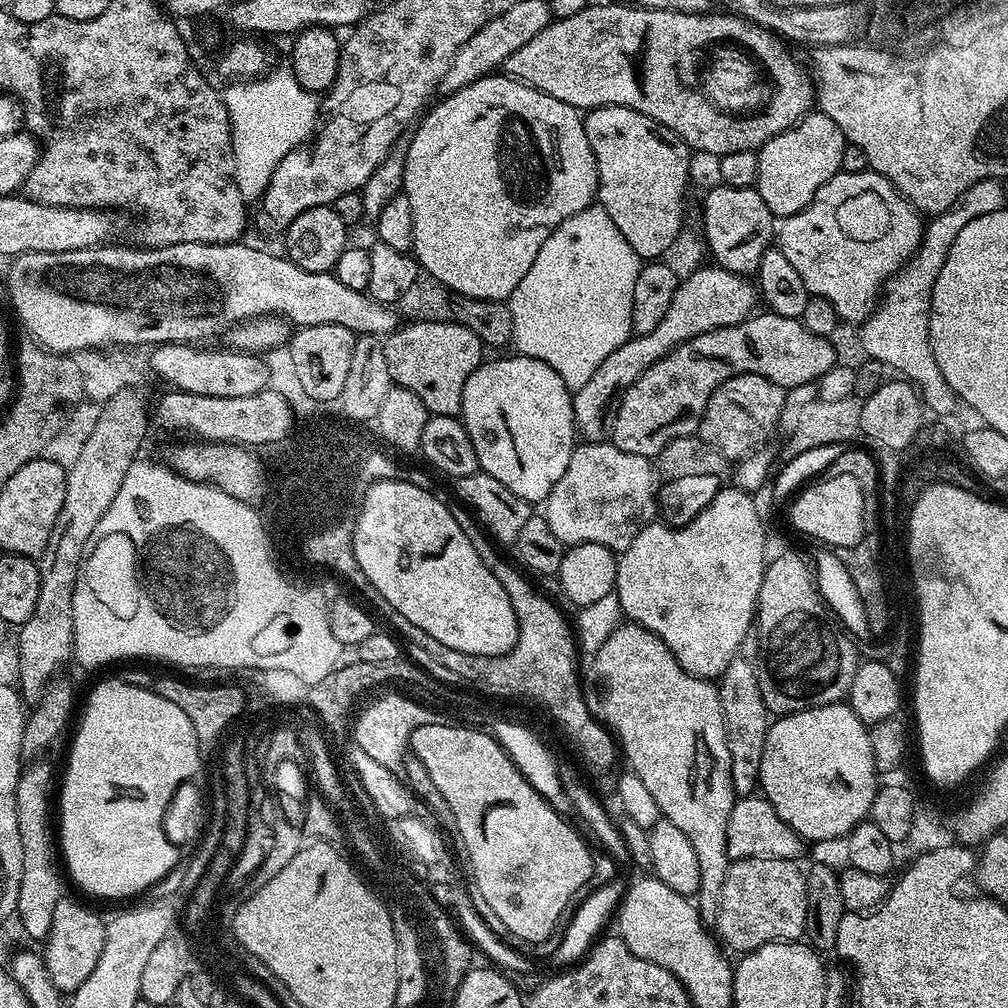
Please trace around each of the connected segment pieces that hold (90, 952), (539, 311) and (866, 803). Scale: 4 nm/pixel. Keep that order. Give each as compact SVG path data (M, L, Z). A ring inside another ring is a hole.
M61 898L54 907L53 921L50 922L48 935L43 941L42 959L54 986L61 994L71 994L90 978L90 970L98 966L98 958L104 945L106 924L96 912L91 912L84 904L75 904L68 898Z
M599 206L584 208L578 214L566 218L546 238L534 266L526 270L526 278L508 297L506 306L512 315L512 338L517 353L532 356L546 362L562 378L569 390L581 388L590 380L590 374L618 350L633 335L632 299L634 282L642 267L640 255L622 238L622 230L614 226L610 214Z
M837 702L835 704L827 704L821 708L807 708L801 712L790 712L781 715L779 718L771 721L767 736L765 738L764 752L761 754L759 787L763 790L763 799L774 806L776 814L782 818L782 822L786 822L792 829L800 835L800 839L805 842L811 840L836 840L847 837L848 833L861 823L871 813L872 803L874 802L874 794L878 787L878 769L874 762L874 754L872 753L872 738L869 729L864 721L854 714L854 710L847 703Z

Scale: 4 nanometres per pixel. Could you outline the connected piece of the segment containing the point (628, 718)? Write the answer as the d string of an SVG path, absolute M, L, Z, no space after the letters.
M617 624L610 638L606 638L606 642L602 642L600 649L594 653L594 660L604 680L603 719L614 733L622 756L624 752L628 759L627 767L650 790L661 817L674 822L674 826L686 834L690 846L694 846L694 854L698 854L698 870L702 870L702 882L696 891L694 903L700 909L700 919L705 925L715 925L718 902L722 902L722 882L726 880L730 863L726 826L730 822L730 810L738 799L731 782L731 758L727 748L720 689L711 679L686 671L676 661L666 642L640 624Z

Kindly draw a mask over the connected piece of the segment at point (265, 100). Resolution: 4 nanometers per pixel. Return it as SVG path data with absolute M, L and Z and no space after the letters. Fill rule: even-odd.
M291 71L266 75L261 75L261 80L252 78L247 82L229 83L229 88L222 92L224 105L228 107L228 120L232 124L238 190L248 202L255 201L263 193L278 162L282 162L286 154L297 151L303 145L300 143L304 139L307 141L318 128L317 97L307 92Z

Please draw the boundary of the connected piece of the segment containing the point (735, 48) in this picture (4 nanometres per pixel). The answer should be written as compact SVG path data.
M730 36L708 40L696 48L692 74L696 74L692 80L680 82L684 108L696 104L700 98L704 108L724 116L726 120L741 123L758 121L772 112L772 102L778 94L777 78L772 75L771 68L764 68L760 63L757 50L752 45L735 41Z

